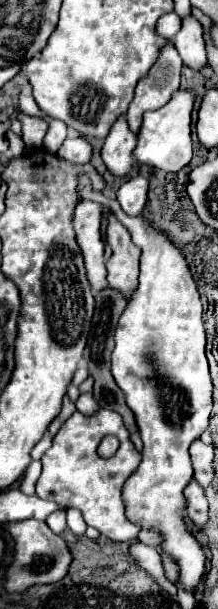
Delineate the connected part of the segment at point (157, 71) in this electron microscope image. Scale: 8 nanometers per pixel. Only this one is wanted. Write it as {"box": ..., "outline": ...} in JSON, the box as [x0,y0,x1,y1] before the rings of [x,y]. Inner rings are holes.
{"box":[125,45,181,135],"outline":[[[167,45],[161,49],[159,61],[151,67],[151,73],[139,81],[135,89],[135,99],[131,101],[125,119],[129,123],[129,129],[137,135],[141,129],[143,113],[151,109],[163,107],[173,93],[179,89],[179,73],[181,73],[181,57],[175,47]]]}

